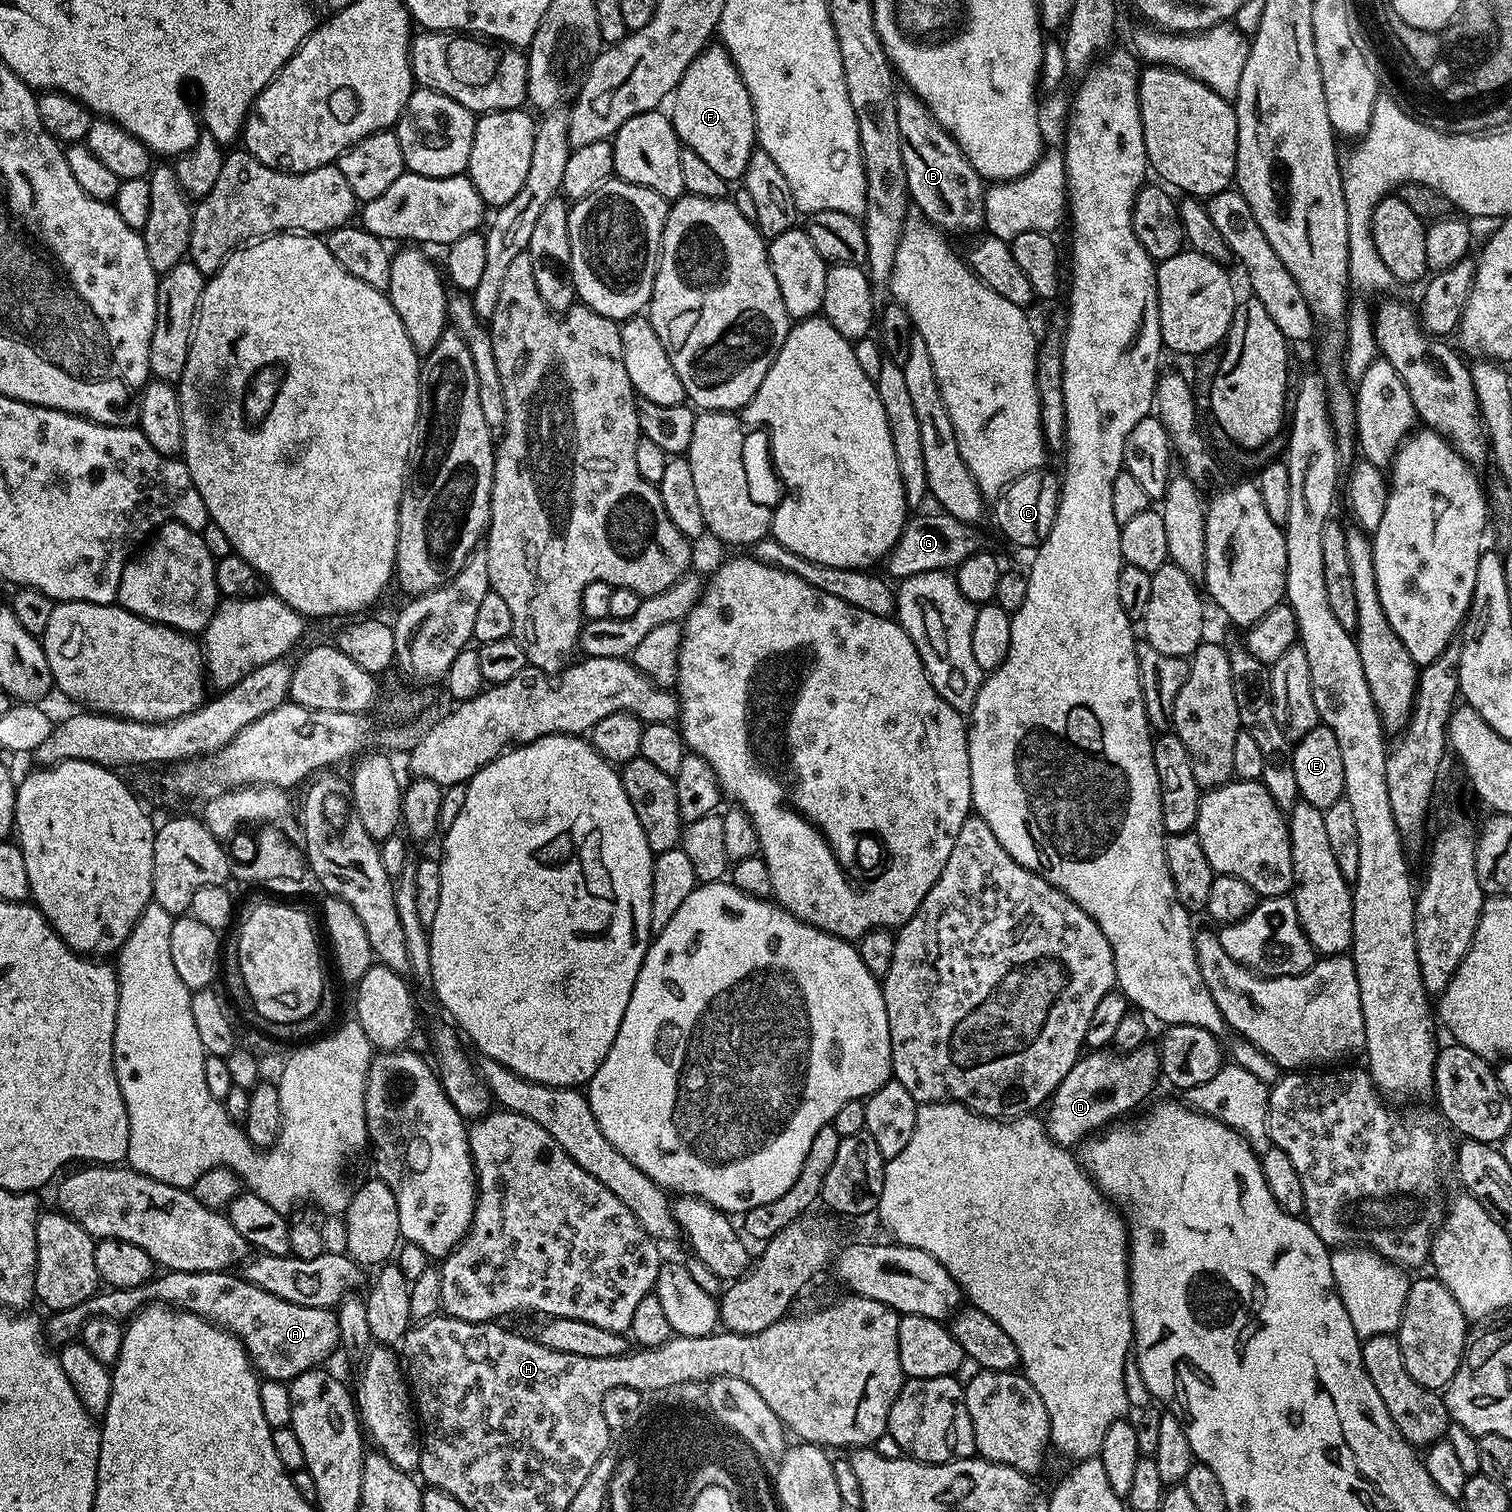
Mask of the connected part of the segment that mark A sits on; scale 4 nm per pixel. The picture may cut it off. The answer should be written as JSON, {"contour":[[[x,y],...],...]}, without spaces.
{"contour":[[[231,1271],[223,1272],[170,1272],[157,1275],[137,1288],[108,1288],[97,1291],[95,1296],[70,1310],[51,1313],[46,1320],[49,1329],[64,1324],[64,1332],[51,1333],[53,1345],[63,1346],[75,1341],[80,1328],[91,1316],[109,1316],[121,1322],[127,1321],[130,1314],[146,1304],[159,1302],[171,1304],[173,1308],[182,1308],[194,1312],[218,1324],[222,1328],[240,1337],[245,1346],[252,1367],[265,1380],[292,1381],[307,1368],[325,1363],[324,1359],[340,1344],[340,1330],[335,1311],[330,1308],[307,1308],[282,1298],[274,1298],[266,1290],[254,1286],[243,1275],[231,1276]]]}

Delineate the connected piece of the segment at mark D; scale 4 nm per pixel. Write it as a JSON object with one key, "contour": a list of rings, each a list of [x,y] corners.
{"contour":[[[1148,1042],[1138,1049],[1119,1054],[1112,1050],[1092,1050],[1081,1055],[1047,1101],[1048,1136],[1062,1148],[1079,1145],[1091,1134],[1119,1121],[1123,1112],[1138,1107],[1151,1094],[1156,1079],[1159,1081],[1161,1076],[1159,1051],[1153,1045],[1151,1048]]]}

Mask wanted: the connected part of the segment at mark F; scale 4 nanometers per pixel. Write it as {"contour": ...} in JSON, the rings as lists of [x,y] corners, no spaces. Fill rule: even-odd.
{"contour":[[[709,43],[704,51],[697,54],[694,62],[690,62],[686,74],[682,74],[680,85],[676,87],[676,91],[671,97],[671,104],[670,119],[681,145],[694,150],[694,154],[698,154],[704,159],[717,174],[722,174],[722,178],[726,178],[730,182],[739,181],[750,162],[750,154],[757,151],[758,148],[756,111],[752,105],[750,94],[746,90],[746,82],[740,77],[740,71],[737,70],[736,64],[724,49],[723,44]]]}

